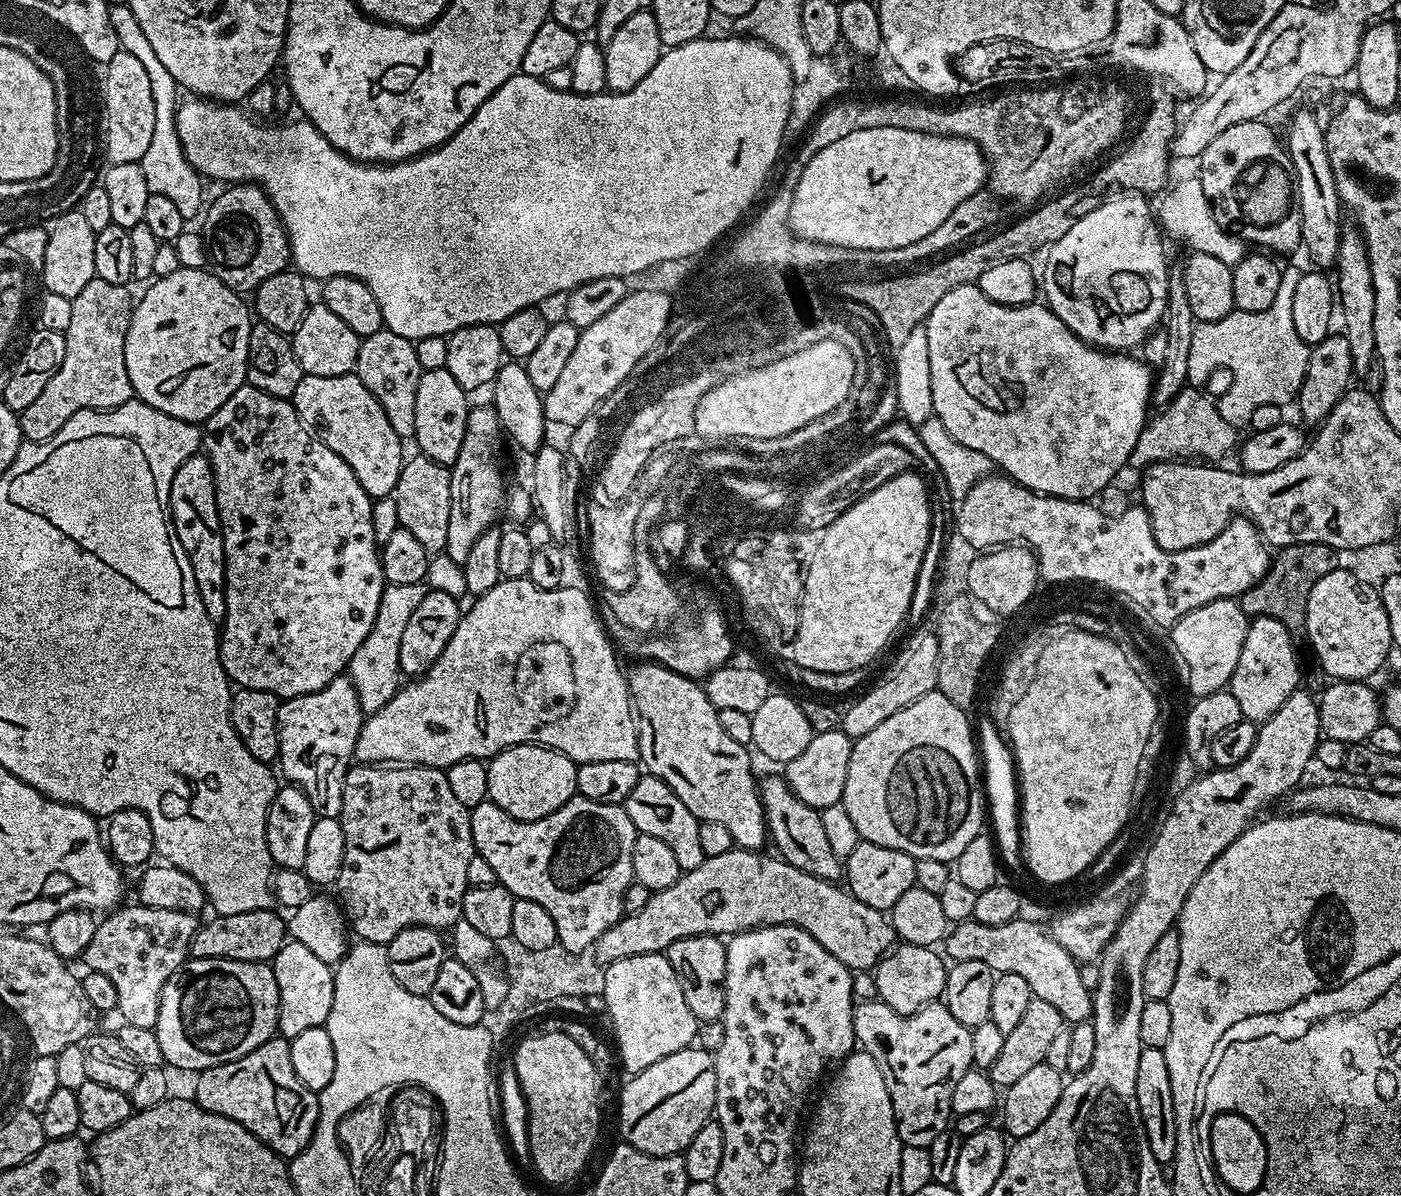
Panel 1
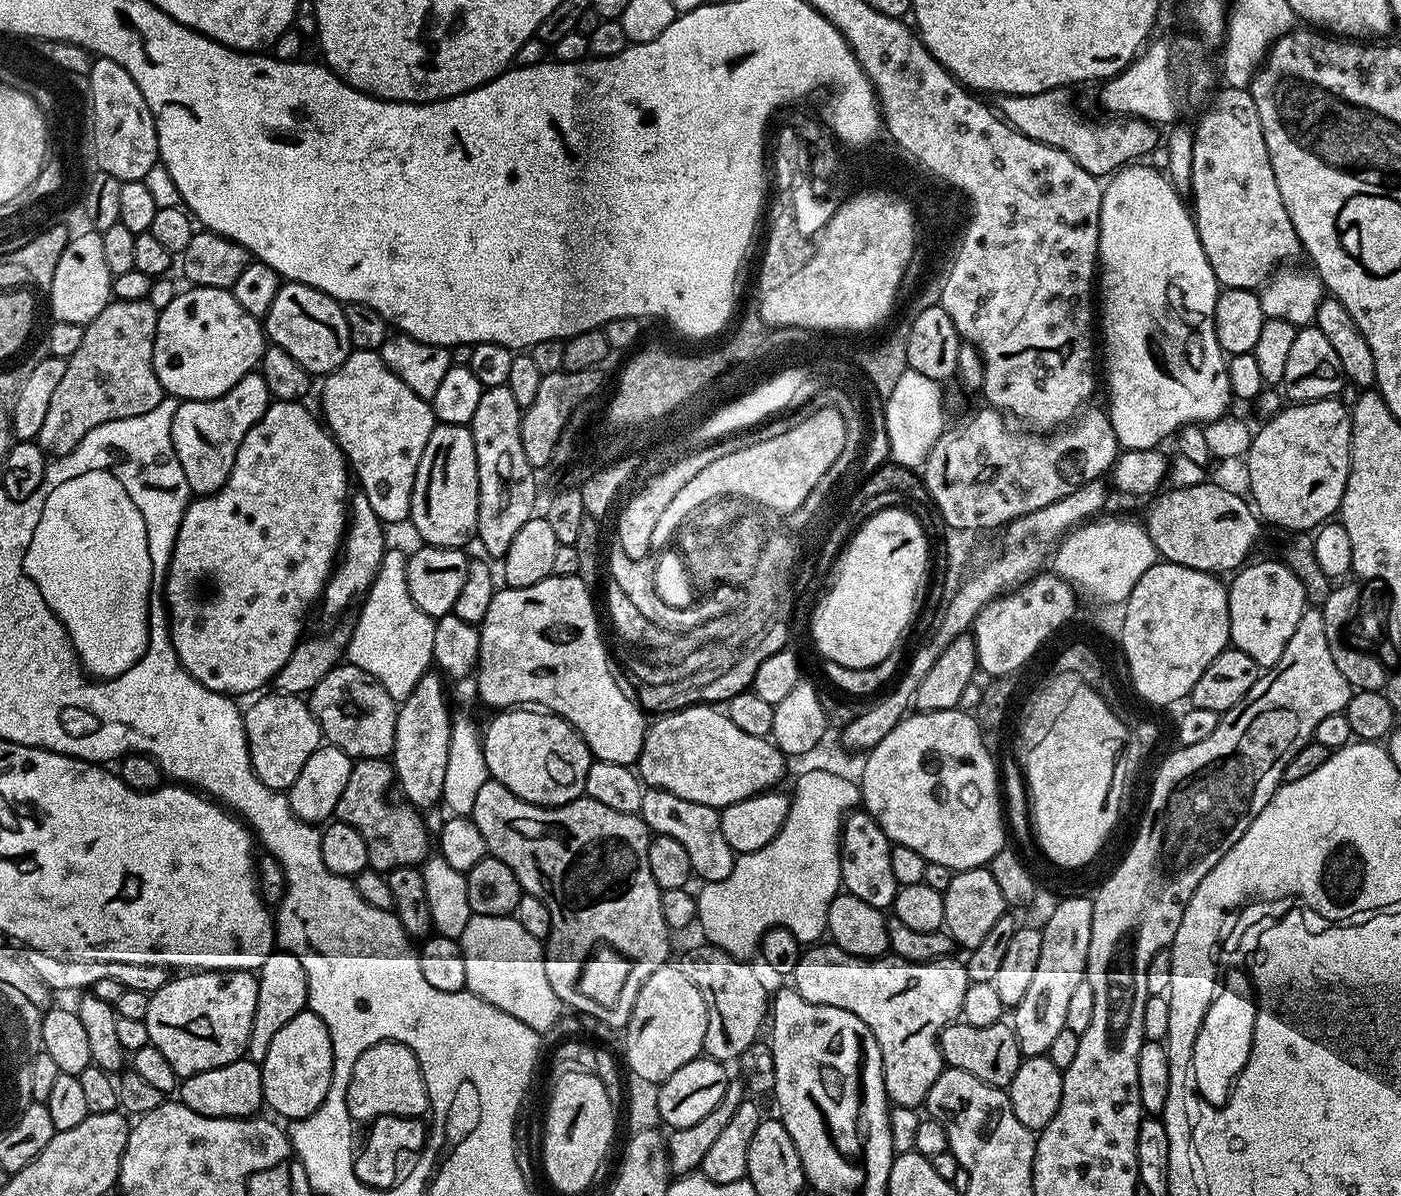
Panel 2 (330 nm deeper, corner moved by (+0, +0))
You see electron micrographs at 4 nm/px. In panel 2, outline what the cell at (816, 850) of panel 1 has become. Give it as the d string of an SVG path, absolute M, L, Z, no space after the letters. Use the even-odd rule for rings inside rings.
M694 704L656 718L647 725L638 775L648 788L670 790L686 802L702 802L722 810L739 800L777 787L784 776L786 757L771 739L745 734L723 711Z

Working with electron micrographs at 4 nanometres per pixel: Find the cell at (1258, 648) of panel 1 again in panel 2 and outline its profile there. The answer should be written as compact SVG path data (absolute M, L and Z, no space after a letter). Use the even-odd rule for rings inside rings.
M1279 559L1276 560L1260 560L1257 564L1249 563L1241 567L1231 577L1232 584L1227 585L1228 613L1230 614L1228 639L1231 647L1242 650L1242 654L1250 654L1250 658L1254 658L1254 662L1264 670L1272 668L1278 662L1278 658L1282 658L1286 650L1286 642L1294 638L1294 630L1298 630L1298 622L1306 607L1302 582L1298 582L1298 578L1288 569L1287 564Z

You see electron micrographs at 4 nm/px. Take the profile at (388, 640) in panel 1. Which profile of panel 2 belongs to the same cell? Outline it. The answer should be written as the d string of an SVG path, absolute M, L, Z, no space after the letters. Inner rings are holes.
M387 550L382 558L382 566L378 566L378 574L368 591L362 597L359 605L360 617L352 624L352 637L348 643L346 653L347 663L358 666L358 670L366 670L370 678L374 678L390 694L390 698L397 702L407 698L410 690L420 681L424 673L433 667L434 661L434 630L436 620L428 616L416 605L414 598L410 598L410 590L406 582L408 556L399 550Z

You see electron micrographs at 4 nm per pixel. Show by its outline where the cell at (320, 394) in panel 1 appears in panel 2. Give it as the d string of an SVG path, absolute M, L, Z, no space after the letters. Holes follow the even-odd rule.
M353 350L346 358L346 362L342 362L342 366L338 366L332 372L327 373L323 377L324 385L320 388L320 408L323 423L329 432L332 433L332 439L336 441L336 445L344 454L344 459L348 461L351 471L354 473L354 480L360 483L359 491L366 498L366 502L370 502L370 510L374 510L374 514L378 514L381 524L386 525L392 522L402 522L410 517L410 498L414 490L414 478L418 474L418 462L422 462L422 450L426 450L426 442L430 442L430 434L438 423L436 415L432 413L432 406L429 401L418 398L418 394L414 394L414 390L410 390L410 386L406 386L406 382L402 382L402 378L398 378L398 374L391 372L386 366L386 362L382 362L379 351L362 352Z

